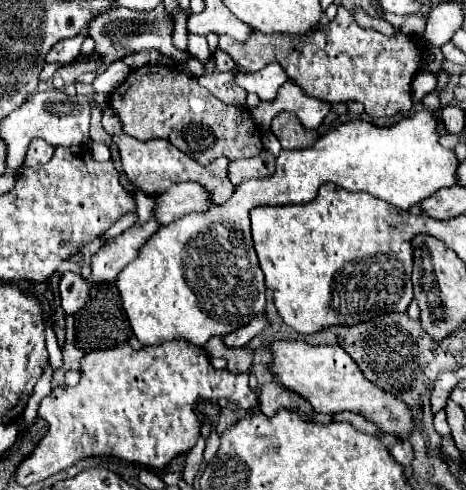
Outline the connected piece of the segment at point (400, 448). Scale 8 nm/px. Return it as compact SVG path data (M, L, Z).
M396 440L394 444L390 444L388 446L388 450L390 450L390 454L392 454L392 458L396 460L396 462L400 462L402 466L408 466L408 464L412 464L412 444L408 442L408 440Z

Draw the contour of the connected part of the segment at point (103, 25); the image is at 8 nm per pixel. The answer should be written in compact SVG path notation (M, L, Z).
M160 4L158 8L148 10L148 12L116 8L116 10L110 10L98 18L94 18L94 22L90 24L90 36L96 42L96 52L100 52L100 56L104 58L104 68L126 54L146 50L146 48L156 48L162 54L180 60L184 54L172 46L172 30L174 30L174 22L168 16L164 4Z

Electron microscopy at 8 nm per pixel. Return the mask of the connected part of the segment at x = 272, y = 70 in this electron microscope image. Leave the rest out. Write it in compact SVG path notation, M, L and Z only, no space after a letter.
M268 64L254 74L236 74L238 86L246 92L254 92L262 102L272 102L278 94L278 88L288 80L280 64Z

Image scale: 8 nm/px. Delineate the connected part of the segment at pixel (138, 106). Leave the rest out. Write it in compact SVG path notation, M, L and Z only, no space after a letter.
M142 66L134 68L124 84L110 94L110 106L116 110L122 130L136 140L164 138L196 162L208 164L220 156L228 160L252 158L262 152L260 132L246 106L228 106L186 76L178 68Z

